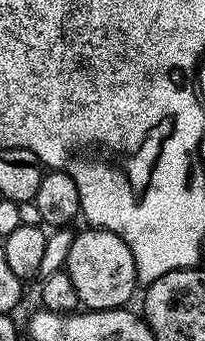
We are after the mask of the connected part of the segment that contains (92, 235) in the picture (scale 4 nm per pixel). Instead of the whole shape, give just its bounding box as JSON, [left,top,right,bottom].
[65,227,138,310]

